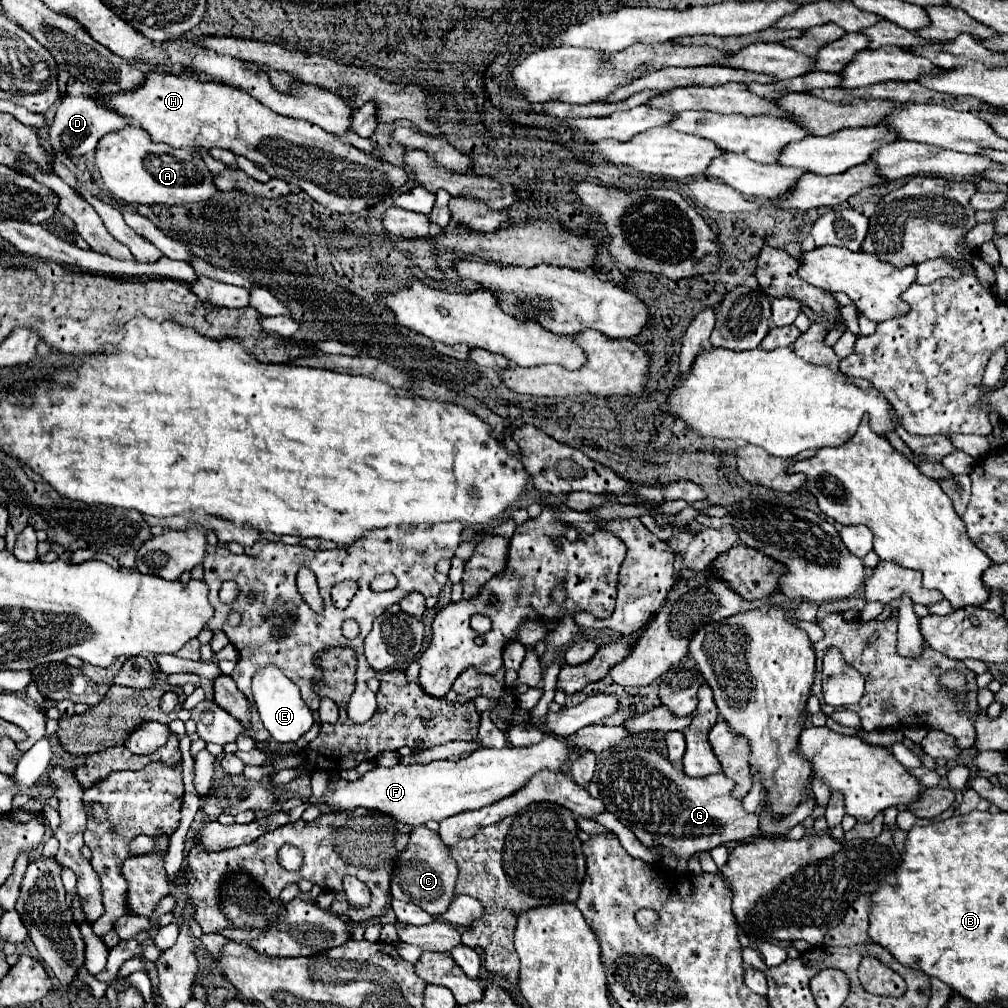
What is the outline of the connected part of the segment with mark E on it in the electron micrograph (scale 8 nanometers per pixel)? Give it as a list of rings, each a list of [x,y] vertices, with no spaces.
[[[274,664],[264,666],[252,676],[252,696],[254,696],[254,704],[256,704],[256,710],[260,714],[264,728],[270,732],[270,736],[276,742],[280,744],[296,742],[304,732],[312,728],[312,722],[314,722],[312,712],[304,704],[298,686],[292,684],[290,678],[286,678],[278,666]]]

